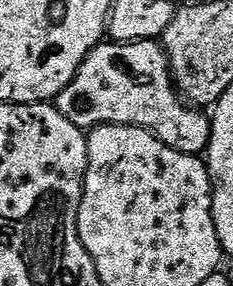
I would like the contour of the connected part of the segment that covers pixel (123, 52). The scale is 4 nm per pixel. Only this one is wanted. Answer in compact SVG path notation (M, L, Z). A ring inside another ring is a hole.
M141 39L135 43L115 43L103 41L80 65L76 77L64 88L56 100L56 105L72 125L83 129L93 129L103 123L143 127L151 131L164 145L180 153L201 156L210 146L211 116L205 110L187 105L180 98L180 92L174 86L174 76L170 74L170 62L161 42L153 39Z

